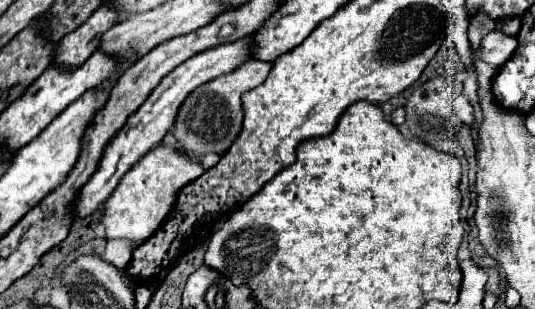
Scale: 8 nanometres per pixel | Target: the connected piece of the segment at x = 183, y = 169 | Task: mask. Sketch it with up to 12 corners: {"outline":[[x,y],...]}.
{"outline":[[158,145],[106,199],[106,239],[146,241],[202,165]]}

